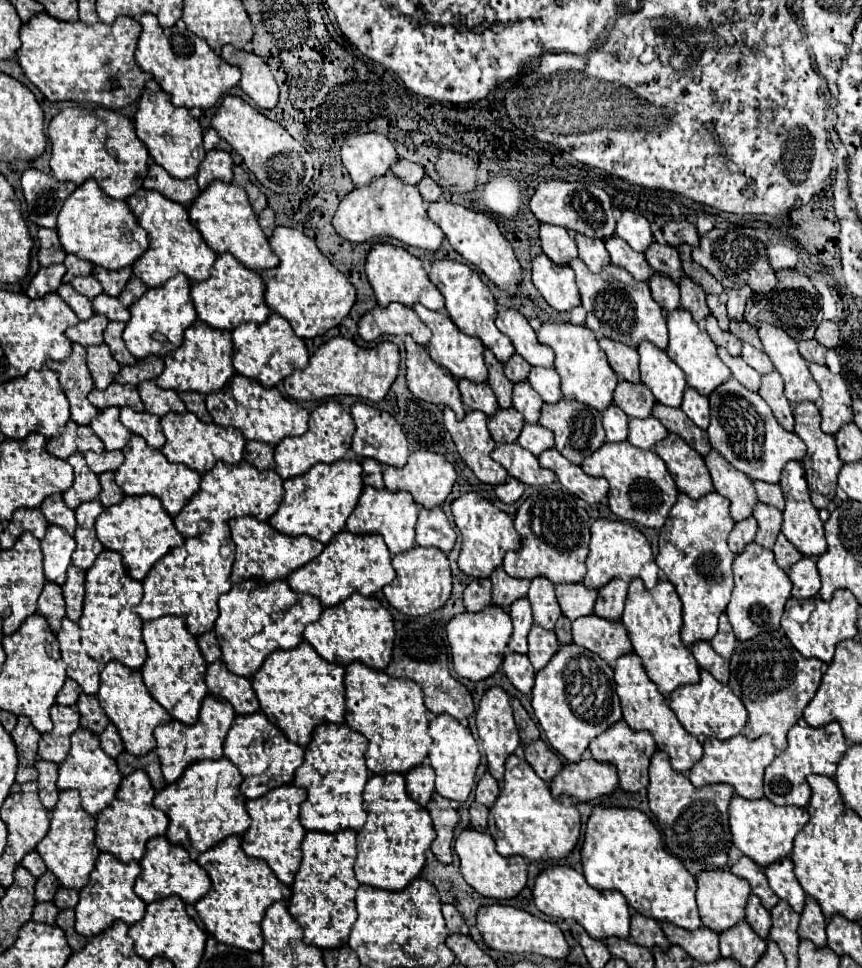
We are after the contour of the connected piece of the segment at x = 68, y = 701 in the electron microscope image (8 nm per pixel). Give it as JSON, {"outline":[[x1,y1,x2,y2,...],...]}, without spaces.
{"outline":[[67,678,65,684,63,684,63,688,61,688,61,692,57,694,57,704,73,706,77,702,79,694,81,694,81,686,77,682,73,682,71,678]]}

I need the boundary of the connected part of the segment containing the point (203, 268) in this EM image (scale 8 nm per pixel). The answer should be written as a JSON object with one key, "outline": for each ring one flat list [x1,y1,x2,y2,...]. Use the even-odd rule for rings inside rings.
{"outline":[[139,188,125,202,149,236,149,248,131,266,137,278,141,278,149,288,157,288,165,284,175,274,185,274,191,280,209,278,209,268,213,266,215,252,205,244,197,228,193,228,193,224,189,222,185,206,177,202,169,202,169,198,157,194,157,190,145,190,145,188]]}

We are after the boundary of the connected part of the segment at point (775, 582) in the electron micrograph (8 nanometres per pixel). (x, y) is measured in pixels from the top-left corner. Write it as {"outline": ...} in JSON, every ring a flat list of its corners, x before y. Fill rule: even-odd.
{"outline":[[755,542,747,544,745,550,735,556,733,584,735,588,727,606,727,616,739,640,755,638,761,630,779,628,785,602,791,596,791,584,787,574,781,568,777,568,777,562,771,550,765,550,763,546,757,546]]}

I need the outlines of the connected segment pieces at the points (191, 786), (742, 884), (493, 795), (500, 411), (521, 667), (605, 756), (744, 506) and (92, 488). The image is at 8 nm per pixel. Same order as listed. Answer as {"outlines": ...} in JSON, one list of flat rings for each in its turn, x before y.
{"outlines":[[[227,758,191,764,177,782,167,784,153,798,153,806,163,810,169,818,167,840,185,846,189,856,197,860,203,850,209,850,227,836,245,834,251,818,245,810,247,798,241,794,241,782,239,770]],[[701,870,697,874,697,906,703,926,723,932,737,924,745,916,745,902,751,894,749,882,731,874,729,870]],[[485,772,485,774,481,776,481,780,477,782,475,800,481,802,481,804,485,804,485,806,491,806,491,804,497,800,497,792,499,792,497,780,495,780,489,772]],[[497,408,497,412,489,418,489,432,497,444,515,442,523,424,525,420,515,408]],[[507,654,503,660,503,672,507,674,507,678,513,682,513,686,523,692,523,694,531,694,533,688,533,678,535,678,535,670,527,658,527,654]],[[625,720,609,726,609,730,601,732,597,738,593,738,593,742,589,744,589,752,593,758,597,760,605,760,605,762,613,762,617,766,617,774,619,774,619,786,625,792,639,792,647,786,647,766,649,766,649,758,655,752,655,740,651,736,651,732,647,730,633,730,627,726]],[[711,448,711,452,703,460,713,478,715,492,731,500,733,520,737,522,751,516,753,506,757,502,757,494,753,490,751,480,745,478,745,474,741,474,739,470,735,470,715,448]],[[73,454,67,458,67,462,73,466,75,470,75,482,73,486,63,494,63,502,75,510,81,502,89,502,93,498,99,496,99,476,95,472,89,470,83,454]]]}

